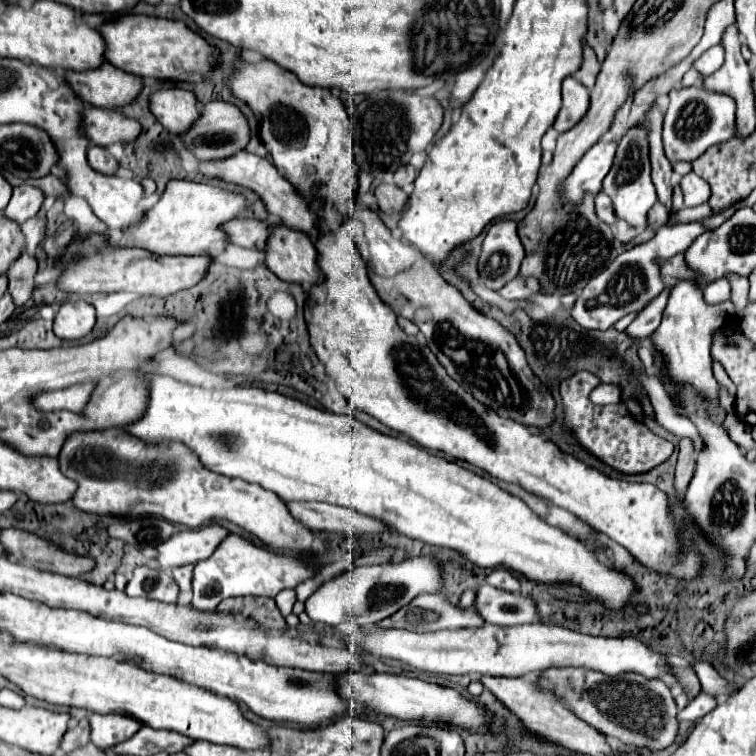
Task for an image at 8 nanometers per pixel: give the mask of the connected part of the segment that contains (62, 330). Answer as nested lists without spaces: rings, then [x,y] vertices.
[[[67,301],[59,307],[53,323],[57,337],[75,341],[85,337],[95,325],[95,309],[87,301]]]

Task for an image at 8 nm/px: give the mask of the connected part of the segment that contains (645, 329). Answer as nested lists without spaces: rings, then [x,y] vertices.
[[[665,281],[665,289],[645,309],[641,309],[637,313],[637,317],[633,319],[633,323],[625,331],[627,335],[631,335],[631,337],[647,337],[649,333],[653,333],[659,327],[661,315],[663,315],[663,309],[667,305],[667,299],[669,299],[669,293],[671,293],[673,285],[675,285],[675,281]]]

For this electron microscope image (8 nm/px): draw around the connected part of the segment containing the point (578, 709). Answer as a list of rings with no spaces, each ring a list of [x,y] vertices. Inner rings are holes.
[[[563,667],[543,671],[539,681],[553,683],[553,691],[565,703],[569,703],[569,709],[609,739],[619,739],[625,745],[657,753],[669,747],[677,737],[677,705],[671,689],[663,679],[647,679],[639,673],[621,673],[617,677],[607,677],[601,671],[593,669]]]

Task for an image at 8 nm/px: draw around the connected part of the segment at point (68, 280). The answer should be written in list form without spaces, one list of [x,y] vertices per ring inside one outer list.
[[[91,235],[83,243],[79,239],[73,239],[69,247],[65,249],[69,255],[73,255],[73,263],[69,263],[61,277],[59,277],[59,289],[65,293],[115,293],[115,291],[131,291],[139,295],[157,295],[167,297],[181,289],[189,289],[197,285],[209,265],[211,257],[171,257],[171,255],[153,255],[145,249],[129,249],[129,247],[113,247],[107,243],[105,235]]]

